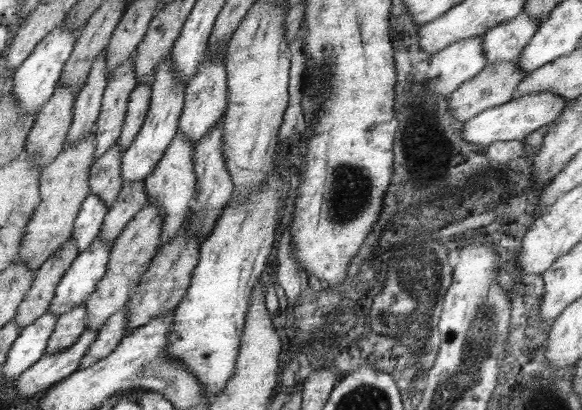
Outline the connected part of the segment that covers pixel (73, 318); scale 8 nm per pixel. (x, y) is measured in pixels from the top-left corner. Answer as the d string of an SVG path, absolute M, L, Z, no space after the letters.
M85 303L59 316L53 335L48 341L45 355L53 355L54 353L71 348L73 344L80 340L87 324L88 307L85 306Z

